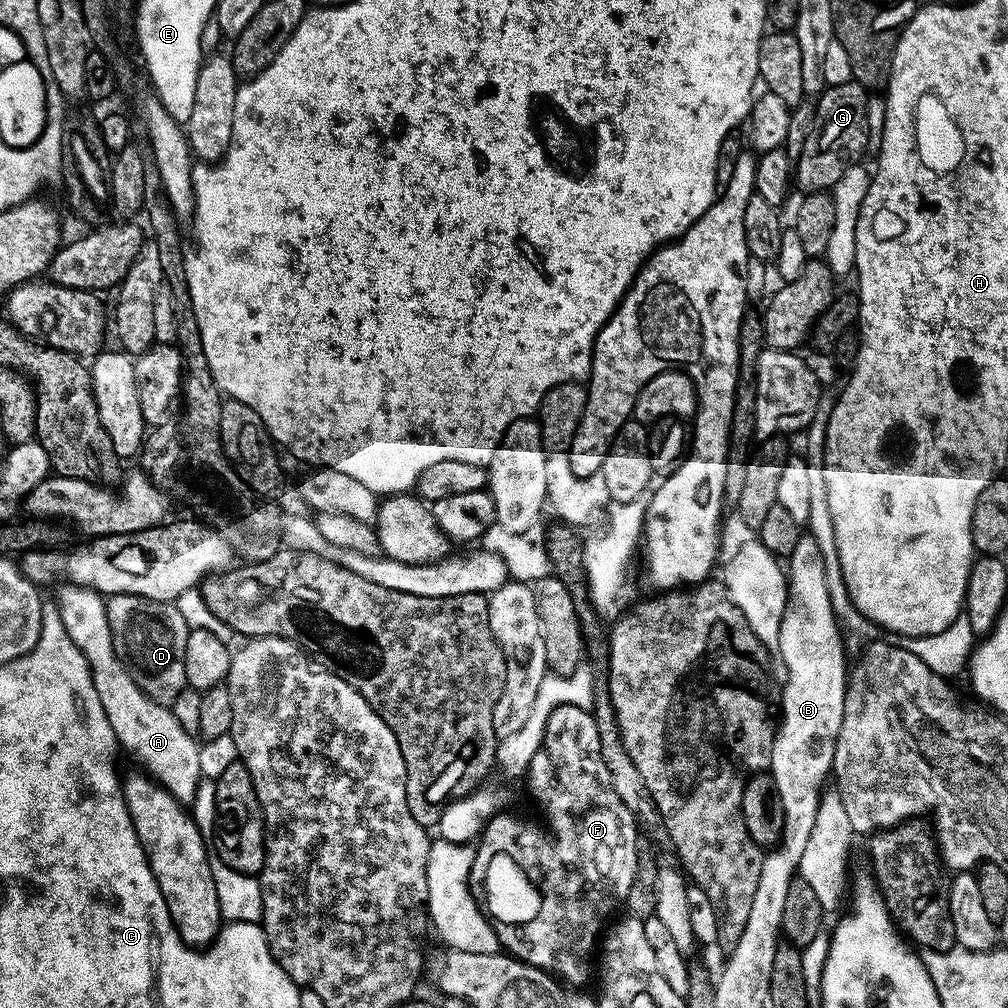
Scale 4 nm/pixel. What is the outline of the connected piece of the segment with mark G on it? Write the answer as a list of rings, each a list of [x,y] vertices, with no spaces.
[[[855,80],[846,82],[842,86],[827,86],[819,93],[816,103],[816,124],[812,133],[806,138],[802,154],[794,162],[794,184],[801,188],[801,193],[828,192],[846,174],[851,164],[861,159],[860,155],[868,152],[868,127],[866,126],[866,102],[869,93],[856,83]]]

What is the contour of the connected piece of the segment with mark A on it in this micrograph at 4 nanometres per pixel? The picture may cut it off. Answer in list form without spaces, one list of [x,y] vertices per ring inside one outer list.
[[[64,582],[56,592],[54,607],[59,612],[74,646],[82,650],[92,668],[92,681],[94,690],[98,690],[98,702],[102,702],[102,710],[106,710],[106,718],[110,718],[110,726],[119,747],[123,751],[125,748],[141,764],[137,765],[165,788],[178,803],[191,805],[196,799],[196,791],[202,779],[199,770],[201,745],[193,733],[182,730],[169,705],[151,700],[124,669],[123,662],[112,649],[112,631],[104,609],[105,603],[105,597],[93,588],[79,588],[77,584]]]

